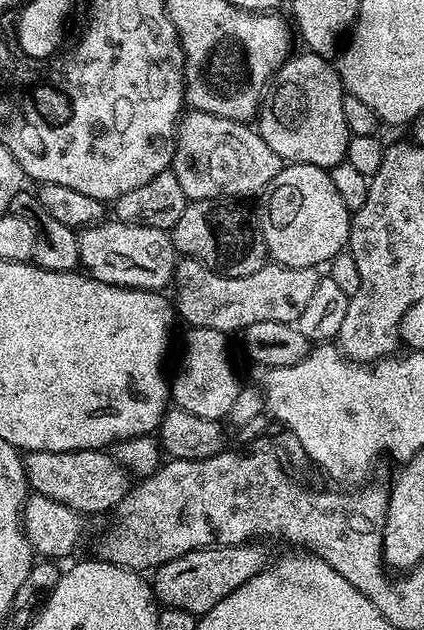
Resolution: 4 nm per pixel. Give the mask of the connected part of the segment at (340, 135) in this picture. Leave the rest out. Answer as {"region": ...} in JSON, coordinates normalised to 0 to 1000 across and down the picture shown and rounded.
{"region":[[[726,79],[712,84],[712,89],[693,87],[653,113],[649,133],[656,133],[656,140],[646,138],[618,163],[601,202],[616,211],[620,225],[630,225],[630,232],[639,232],[639,238],[649,238],[649,244],[658,244],[667,257],[731,260],[774,270],[811,256],[823,230],[828,211],[818,200],[818,187],[809,187],[809,156],[818,148],[814,135],[804,132],[802,113],[788,103],[783,108],[776,103],[783,100],[769,90],[745,89]]]}

